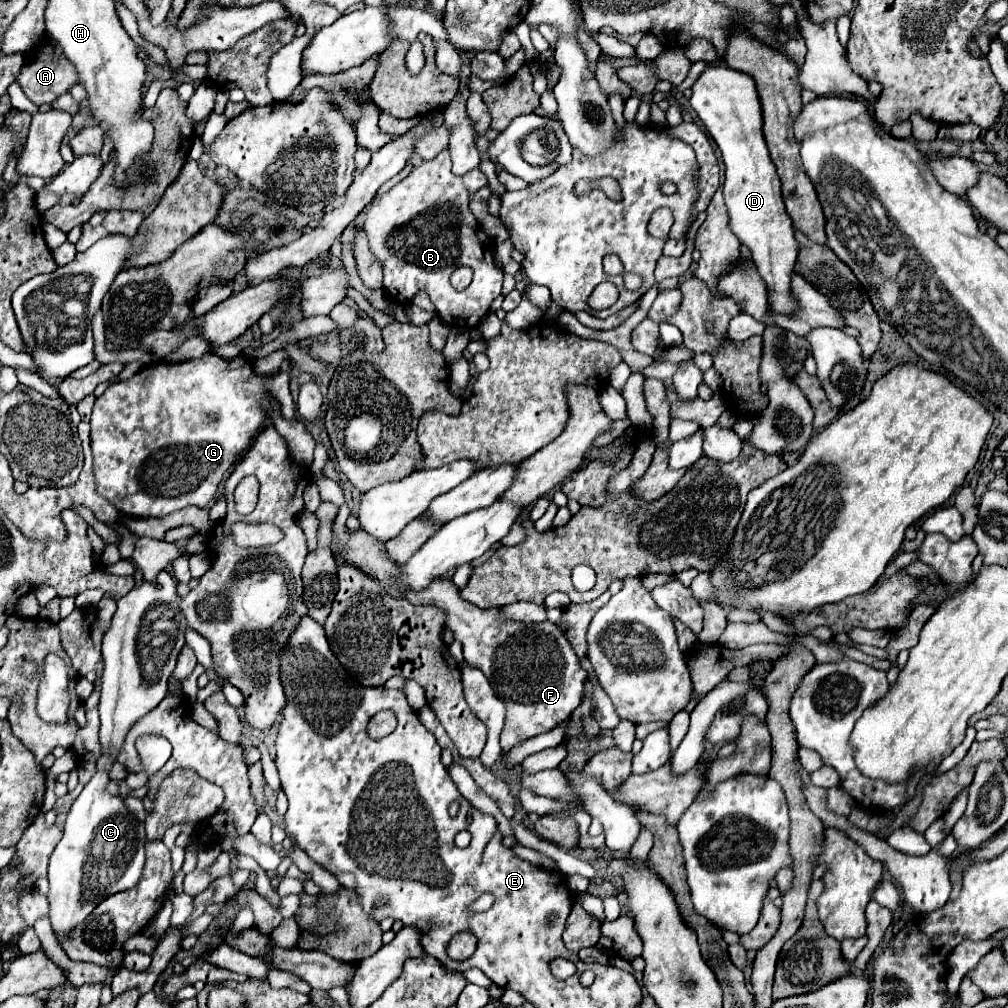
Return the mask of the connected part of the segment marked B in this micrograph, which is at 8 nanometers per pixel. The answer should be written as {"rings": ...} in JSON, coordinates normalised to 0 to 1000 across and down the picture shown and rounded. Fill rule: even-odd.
{"rings":[[[438,149],[431,159],[409,167],[409,171],[383,192],[371,196],[363,206],[361,220],[349,220],[339,230],[337,240],[351,248],[351,236],[355,228],[359,228],[365,236],[367,250],[379,264],[381,288],[391,300],[403,304],[421,288],[444,323],[472,325],[498,288],[498,268],[490,260],[490,238],[480,232],[476,220],[464,206],[466,192],[482,183],[484,179],[476,169],[460,175],[448,173],[446,153]],[[454,264],[466,264],[470,268],[468,282],[458,290],[446,284],[446,272]]]}

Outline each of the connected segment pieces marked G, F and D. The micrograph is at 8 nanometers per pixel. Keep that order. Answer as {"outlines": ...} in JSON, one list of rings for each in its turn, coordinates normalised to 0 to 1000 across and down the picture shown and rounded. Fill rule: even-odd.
{"outlines":[[[[208,349],[187,359],[155,359],[129,377],[107,383],[105,389],[95,395],[89,417],[95,488],[119,510],[135,514],[167,512],[185,502],[208,504],[224,468],[240,454],[256,427],[266,419],[264,407],[258,403],[260,395],[266,393],[264,375],[266,373],[254,369],[240,353],[222,357]]],[[[437,575],[429,577],[425,585],[401,589],[401,593],[409,599],[429,599],[442,607],[442,621],[450,627],[450,633],[458,637],[462,657],[480,667],[492,690],[502,698],[502,716],[496,728],[498,744],[504,746],[516,736],[563,714],[579,692],[583,669],[558,625],[544,615],[528,619],[504,617],[494,603],[478,605],[458,595],[454,587],[450,577]]],[[[702,65],[687,85],[685,103],[712,143],[720,163],[718,198],[722,204],[726,230],[746,248],[746,258],[762,282],[766,308],[782,312],[790,308],[790,298],[784,292],[784,274],[792,256],[792,240],[788,238],[786,218],[782,216],[776,200],[774,177],[754,131],[756,107],[750,81],[740,71],[718,65]]]]}

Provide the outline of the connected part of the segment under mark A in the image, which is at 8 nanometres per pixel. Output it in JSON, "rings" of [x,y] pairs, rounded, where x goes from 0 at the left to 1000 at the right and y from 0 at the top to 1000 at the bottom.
{"rings":[[[44,36],[38,48],[26,56],[18,81],[24,93],[40,105],[52,103],[60,93],[67,91],[71,83],[77,83],[77,75],[54,38]]]}

